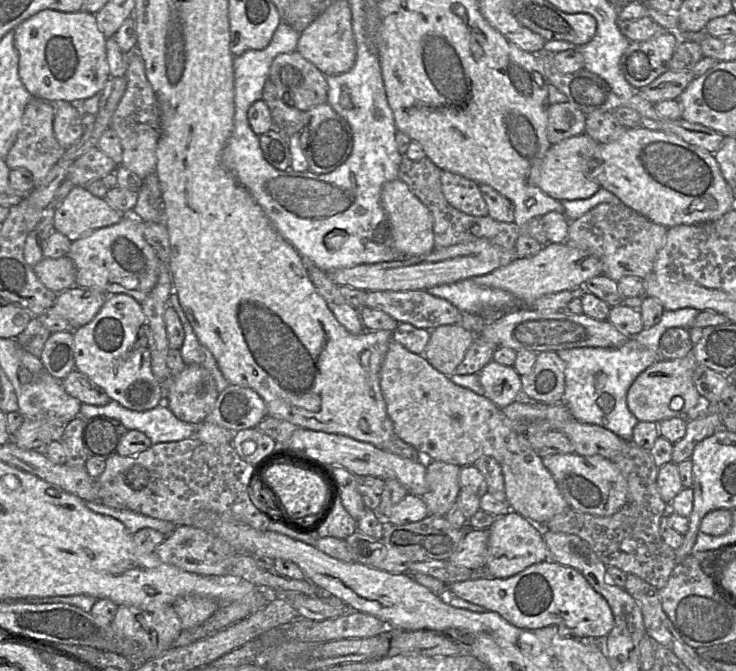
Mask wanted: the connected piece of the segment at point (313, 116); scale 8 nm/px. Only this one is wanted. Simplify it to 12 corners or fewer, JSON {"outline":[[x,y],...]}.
{"outline":[[327,102],[305,112],[308,170],[326,174],[353,148],[350,125]]}

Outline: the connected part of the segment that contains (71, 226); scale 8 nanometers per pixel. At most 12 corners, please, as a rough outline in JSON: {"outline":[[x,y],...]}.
{"outline":[[74,186],[51,209],[54,230],[71,242],[124,216]]}

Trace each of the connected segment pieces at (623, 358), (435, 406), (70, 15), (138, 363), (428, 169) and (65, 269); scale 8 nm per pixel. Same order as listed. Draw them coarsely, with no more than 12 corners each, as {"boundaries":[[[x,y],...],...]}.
{"boundaries":[[[664,310],[619,348],[557,352],[562,402],[581,423],[632,441],[635,379],[660,359],[669,328],[701,311]],[[391,340],[380,387],[426,460],[502,469],[538,527],[570,508],[528,438],[485,396]],[[44,9],[13,30],[33,97],[77,103],[110,78],[93,13]],[[107,296],[75,369],[132,411],[163,403],[141,304]],[[404,157],[398,178],[430,211],[435,249],[486,239],[513,251],[521,234],[550,244],[540,218],[522,227],[456,210],[442,170]],[[67,257],[43,258],[33,270],[54,293],[75,286]]]}

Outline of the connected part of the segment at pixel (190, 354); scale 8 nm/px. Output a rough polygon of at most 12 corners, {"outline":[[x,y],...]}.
{"outline":[[176,293],[169,305],[184,330],[179,349],[186,365],[200,365],[212,375],[218,393],[230,383],[212,353],[197,339]]}

